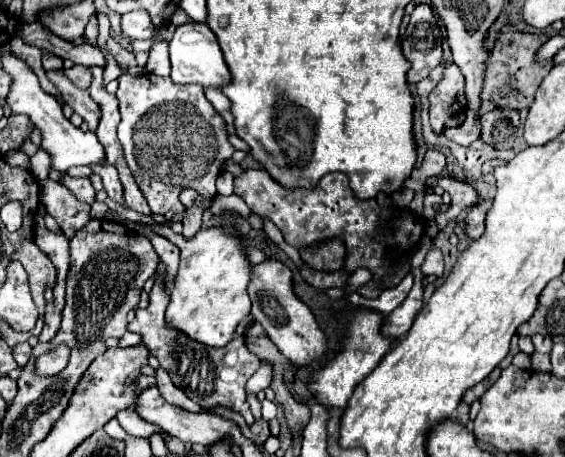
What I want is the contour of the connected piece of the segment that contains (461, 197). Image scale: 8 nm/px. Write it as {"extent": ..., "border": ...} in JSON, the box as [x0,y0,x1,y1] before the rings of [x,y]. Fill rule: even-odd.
{"extent":[434,175,478,227],"border":[[[444,175],[444,177],[438,177],[434,187],[442,187],[446,193],[450,193],[452,201],[450,201],[450,209],[448,213],[440,213],[436,215],[436,223],[438,227],[446,227],[448,221],[456,219],[466,207],[472,207],[474,203],[478,203],[478,191],[466,183],[466,181],[460,181],[456,177],[450,177],[450,175]]]}

